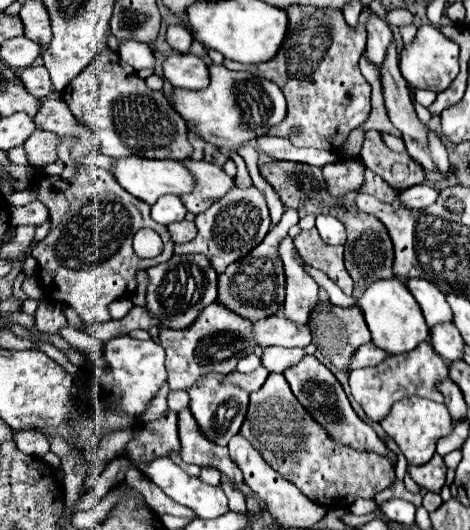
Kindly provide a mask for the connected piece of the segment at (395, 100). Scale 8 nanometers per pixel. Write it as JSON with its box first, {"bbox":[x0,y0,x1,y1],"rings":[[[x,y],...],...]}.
{"bbox":[380,39,436,169],"rings":[[[396,39],[392,41],[392,47],[388,47],[388,55],[384,57],[384,71],[380,71],[380,81],[382,81],[384,105],[386,105],[388,117],[390,117],[392,125],[402,133],[410,157],[416,159],[424,169],[436,169],[432,159],[430,159],[430,149],[428,149],[428,141],[426,141],[426,129],[428,127],[424,123],[420,123],[420,119],[416,117],[414,101],[410,97],[410,91],[408,91],[408,83],[402,79],[402,75],[398,71],[398,43],[396,43]]]}

